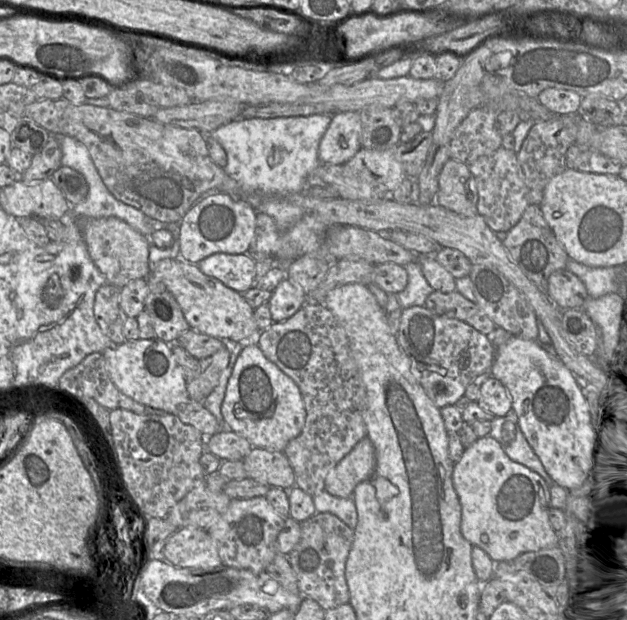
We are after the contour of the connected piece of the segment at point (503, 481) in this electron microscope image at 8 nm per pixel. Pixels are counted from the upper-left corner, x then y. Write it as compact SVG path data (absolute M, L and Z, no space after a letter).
M491 436L478 438L454 463L452 482L461 503L460 530L473 546L482 548L494 562L511 562L518 555L558 545L558 532L549 521L550 487L528 467L511 460Z

